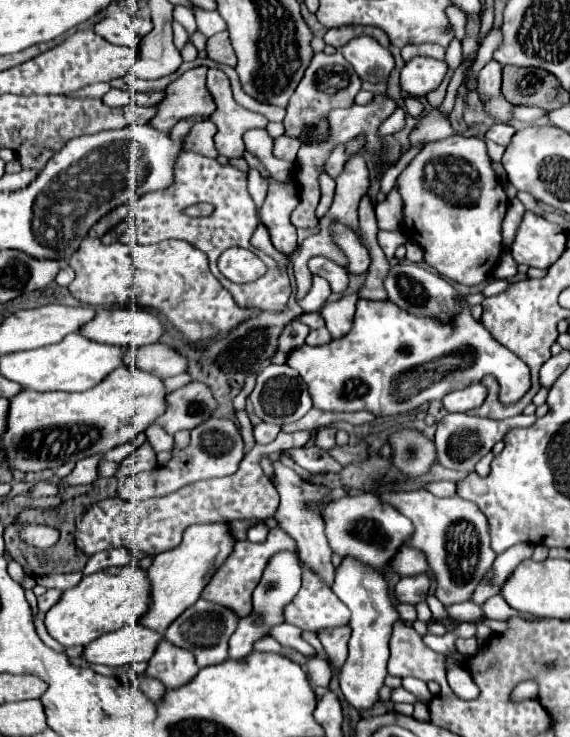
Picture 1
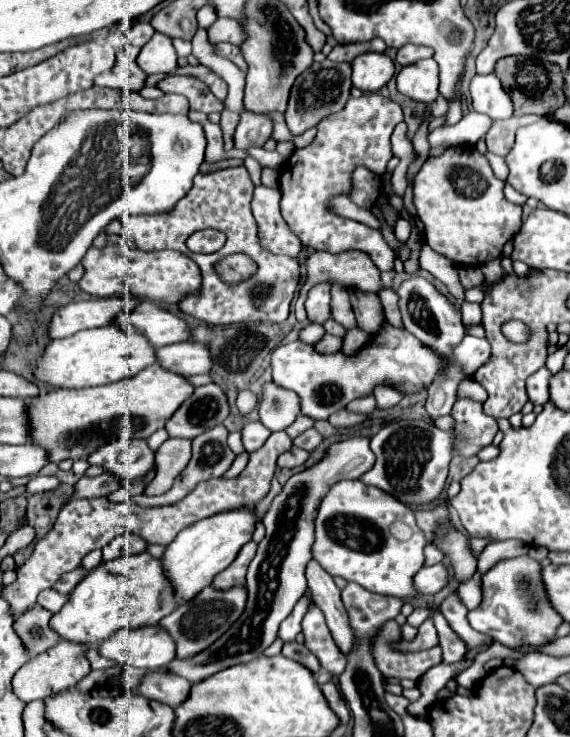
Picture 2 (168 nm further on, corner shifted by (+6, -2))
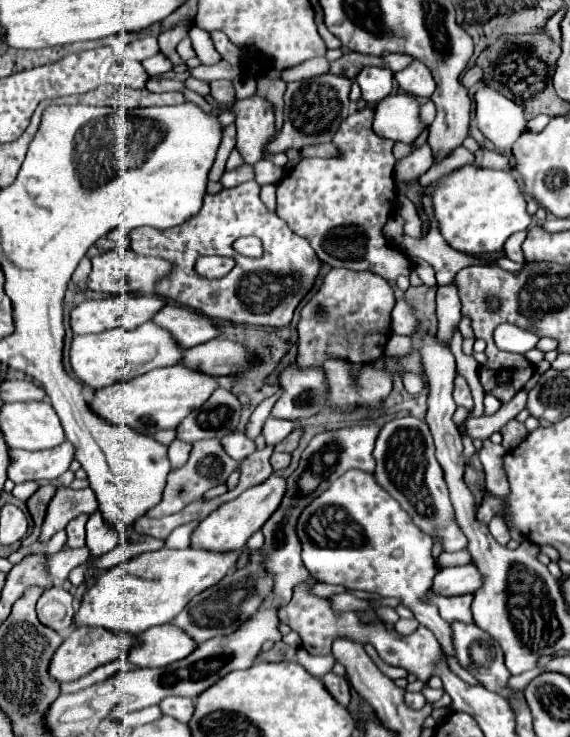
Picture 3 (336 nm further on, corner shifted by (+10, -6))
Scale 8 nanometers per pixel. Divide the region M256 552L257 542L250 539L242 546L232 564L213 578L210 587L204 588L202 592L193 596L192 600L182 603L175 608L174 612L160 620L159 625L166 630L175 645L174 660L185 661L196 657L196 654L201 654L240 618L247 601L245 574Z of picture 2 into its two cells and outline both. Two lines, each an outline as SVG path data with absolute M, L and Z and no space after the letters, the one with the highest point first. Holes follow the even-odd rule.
M251 540L242 546L236 559L222 572L219 572L210 583L210 587L216 590L231 590L236 586L245 585L245 574L249 563L254 559L257 552L257 542Z
M245 585L226 591L206 587L202 592L193 596L192 600L182 603L175 608L174 612L162 618L159 625L166 630L175 645L174 660L185 661L207 650L240 618L246 601Z

